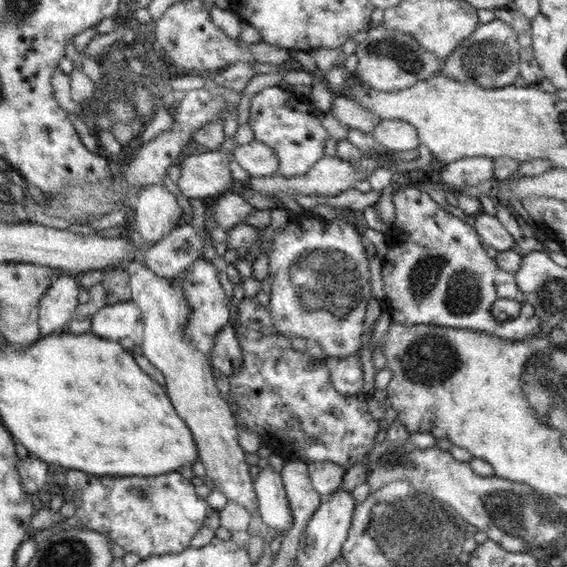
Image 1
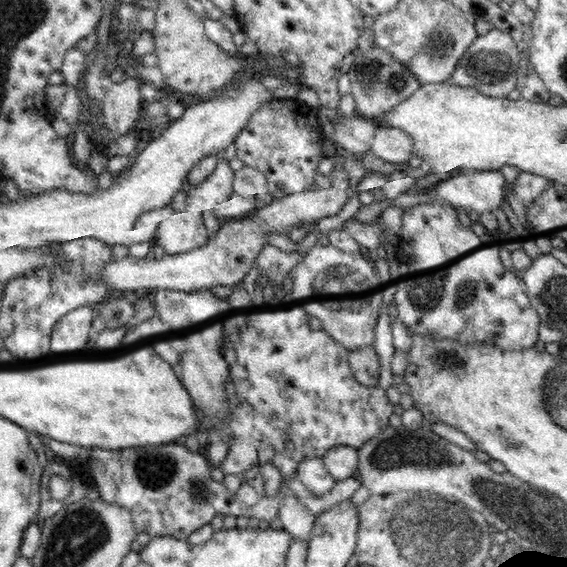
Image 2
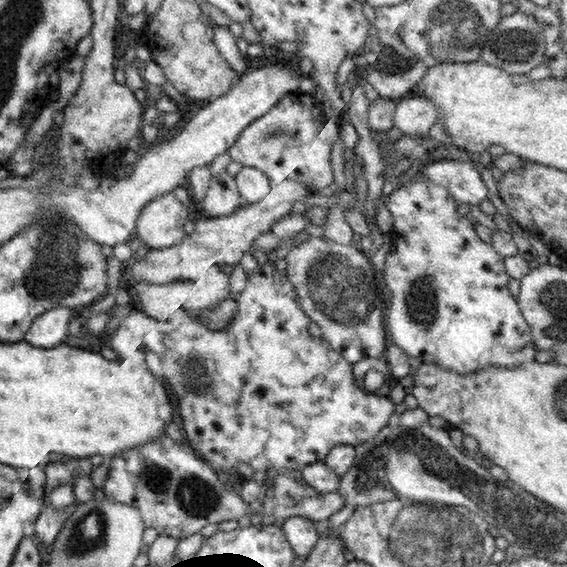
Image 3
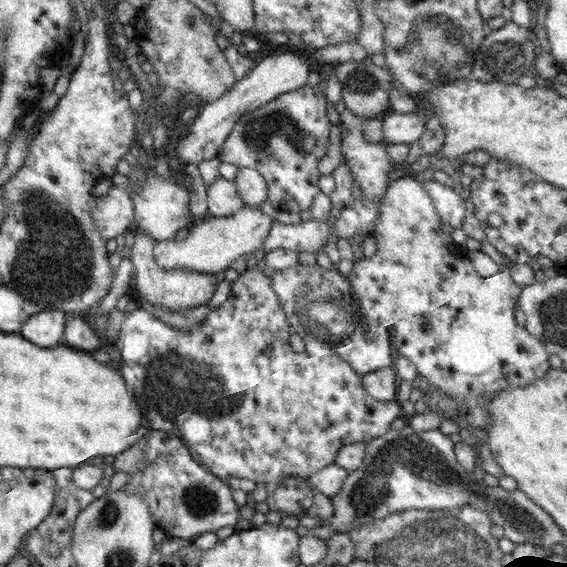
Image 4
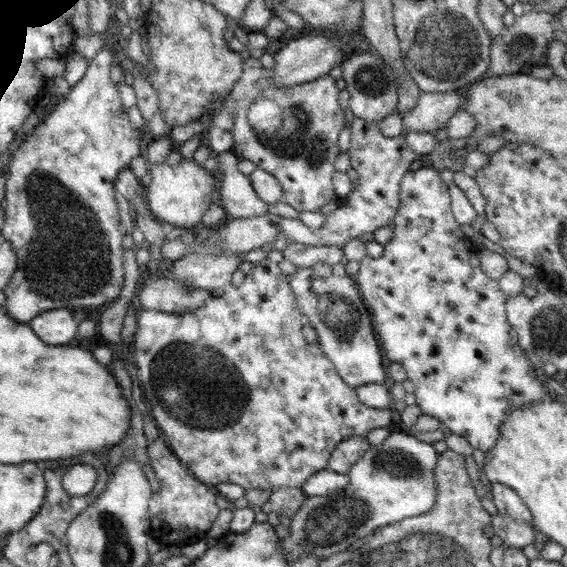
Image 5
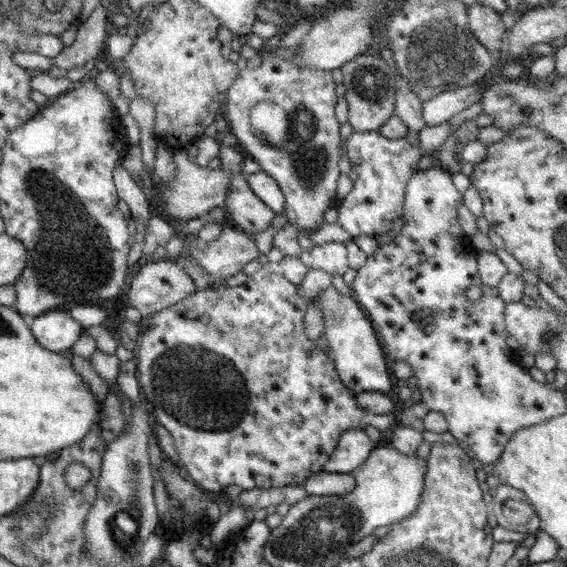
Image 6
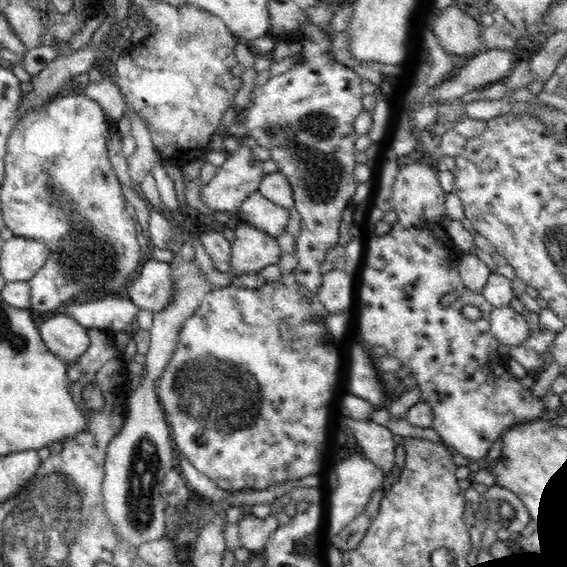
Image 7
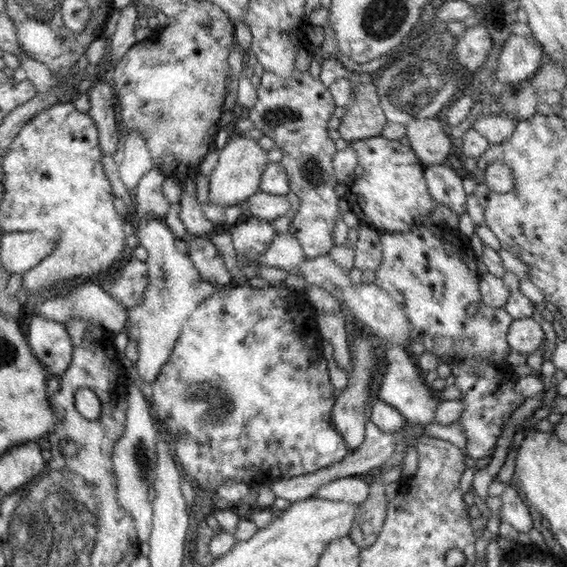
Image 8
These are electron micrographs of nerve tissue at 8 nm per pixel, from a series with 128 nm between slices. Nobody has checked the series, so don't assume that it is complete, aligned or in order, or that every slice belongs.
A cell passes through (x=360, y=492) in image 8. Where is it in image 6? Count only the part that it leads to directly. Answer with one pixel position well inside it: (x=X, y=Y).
(x=321, y=484)

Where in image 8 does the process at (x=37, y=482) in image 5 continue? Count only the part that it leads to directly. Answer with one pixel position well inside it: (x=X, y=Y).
(x=24, y=463)

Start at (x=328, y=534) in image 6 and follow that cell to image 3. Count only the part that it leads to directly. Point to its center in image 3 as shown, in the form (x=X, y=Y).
(x=420, y=464)

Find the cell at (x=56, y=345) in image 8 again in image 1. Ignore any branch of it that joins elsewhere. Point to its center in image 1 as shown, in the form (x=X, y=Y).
(x=58, y=305)

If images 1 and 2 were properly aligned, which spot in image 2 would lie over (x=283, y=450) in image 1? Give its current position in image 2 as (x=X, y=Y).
(x=294, y=435)

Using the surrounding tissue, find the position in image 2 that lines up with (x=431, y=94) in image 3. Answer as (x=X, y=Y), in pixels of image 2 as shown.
(x=414, y=117)

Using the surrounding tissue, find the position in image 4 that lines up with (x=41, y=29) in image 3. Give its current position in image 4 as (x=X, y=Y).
(x=37, y=25)

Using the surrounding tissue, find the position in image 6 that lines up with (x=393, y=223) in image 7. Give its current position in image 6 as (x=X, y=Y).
(x=410, y=226)

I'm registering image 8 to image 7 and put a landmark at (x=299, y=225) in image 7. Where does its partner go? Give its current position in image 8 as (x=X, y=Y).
(x=294, y=212)

